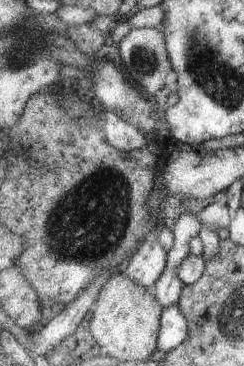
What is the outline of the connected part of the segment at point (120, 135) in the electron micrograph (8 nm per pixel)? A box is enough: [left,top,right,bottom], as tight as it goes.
[104,113,146,151]

